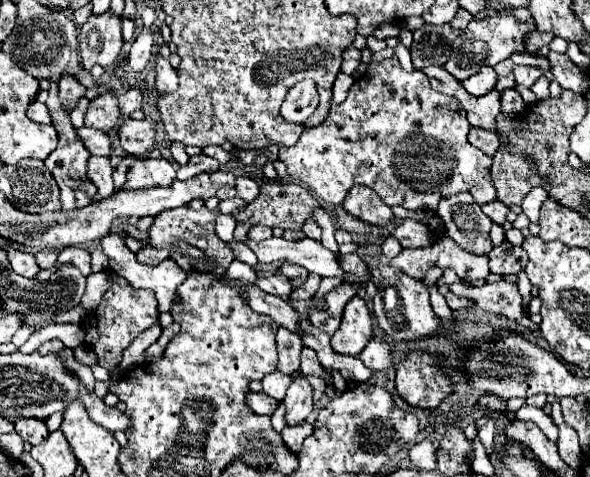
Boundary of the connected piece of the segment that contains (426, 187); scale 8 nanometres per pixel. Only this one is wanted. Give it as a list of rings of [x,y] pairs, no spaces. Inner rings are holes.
[[[393,55],[383,61],[371,61],[365,73],[351,85],[347,99],[333,105],[321,125],[305,129],[295,145],[281,147],[278,159],[287,165],[293,179],[305,183],[317,197],[331,205],[341,205],[353,185],[373,189],[389,207],[401,205],[411,211],[435,211],[441,199],[461,191],[471,193],[479,205],[485,205],[497,199],[489,175],[491,157],[467,143],[469,129],[471,125],[459,99],[433,91],[423,71],[403,71]]]

